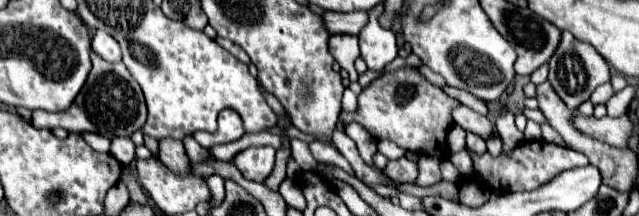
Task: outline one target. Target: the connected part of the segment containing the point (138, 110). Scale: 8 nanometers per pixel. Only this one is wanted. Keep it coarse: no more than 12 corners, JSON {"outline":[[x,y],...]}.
{"outline":[[95,53],[91,103],[33,113],[33,127],[131,137],[147,119],[123,63]]}

